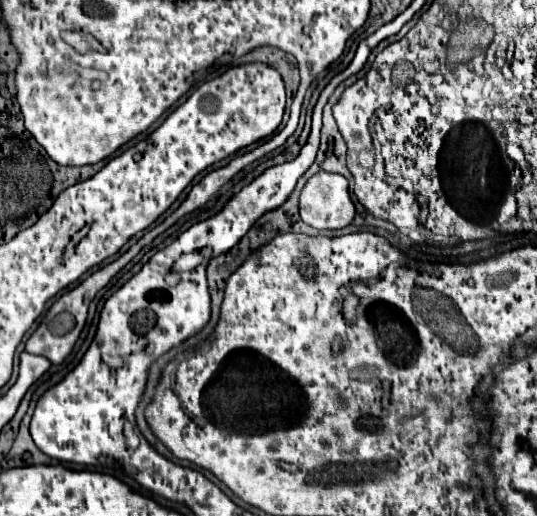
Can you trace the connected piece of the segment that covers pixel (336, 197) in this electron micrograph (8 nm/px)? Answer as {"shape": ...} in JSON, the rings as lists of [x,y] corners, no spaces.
{"shape":[[[320,171],[300,195],[300,217],[316,231],[338,231],[352,223],[354,203],[348,193],[348,181],[342,175]]]}

